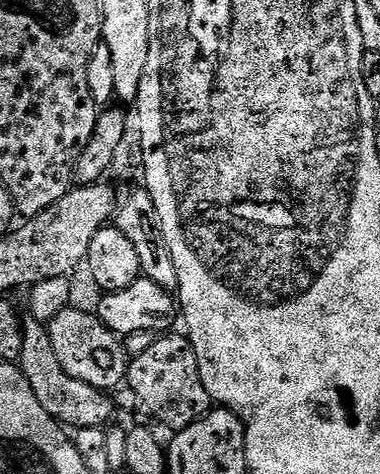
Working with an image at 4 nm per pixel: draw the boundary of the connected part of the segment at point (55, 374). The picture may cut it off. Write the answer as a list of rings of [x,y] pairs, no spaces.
[[[29,316],[24,319],[23,325],[25,331],[19,369],[43,409],[66,427],[78,426],[81,430],[89,430],[92,426],[108,427],[114,421],[113,402],[109,399],[112,397],[106,391],[96,390],[91,384],[83,384],[83,380],[75,380],[75,376],[67,376],[67,372],[63,372],[63,364],[59,364],[59,356],[55,356],[46,323]]]

